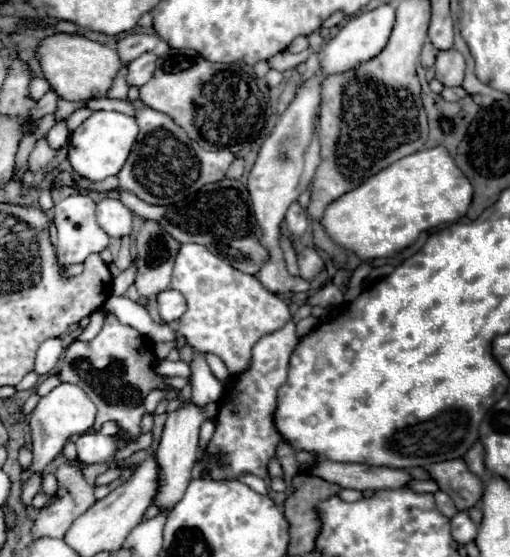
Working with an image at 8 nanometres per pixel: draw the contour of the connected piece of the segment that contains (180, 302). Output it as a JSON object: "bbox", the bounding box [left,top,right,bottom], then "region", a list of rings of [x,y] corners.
{"bbox":[158,289,186,323],"region":[[[168,289],[168,291],[162,291],[158,295],[158,309],[160,309],[160,317],[166,323],[170,323],[170,321],[176,321],[184,315],[186,301],[184,301],[182,293],[178,293],[174,289]]]}

